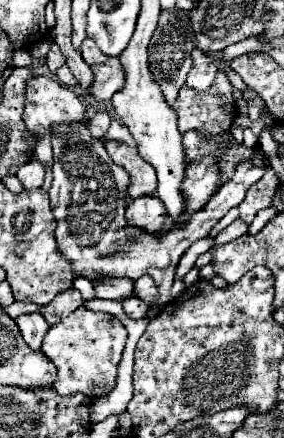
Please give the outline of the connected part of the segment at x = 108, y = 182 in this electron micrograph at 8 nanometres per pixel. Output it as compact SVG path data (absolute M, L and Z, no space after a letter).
M60 124L52 136L54 166L50 204L56 218L56 244L58 252L70 260L72 274L90 278L90 282L104 282L116 276L138 280L142 274L150 274L160 290L160 300L152 306L166 306L170 302L170 288L174 282L176 266L182 254L200 238L208 236L214 224L234 206L244 200L246 190L258 182L264 174L264 154L256 154L252 160L240 162L230 182L222 184L208 204L194 212L194 216L182 228L172 228L166 234L150 234L132 226L126 230L126 186L130 174L110 162L106 148L92 138L86 124Z

